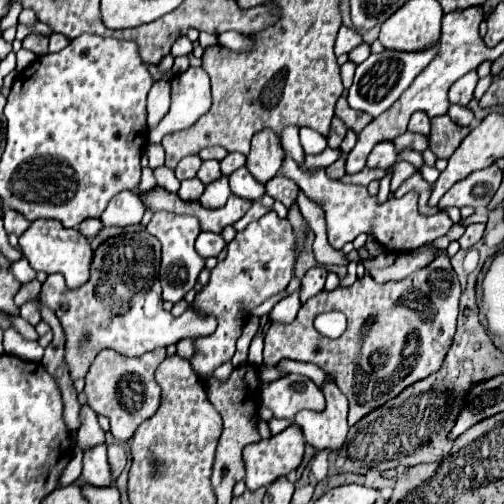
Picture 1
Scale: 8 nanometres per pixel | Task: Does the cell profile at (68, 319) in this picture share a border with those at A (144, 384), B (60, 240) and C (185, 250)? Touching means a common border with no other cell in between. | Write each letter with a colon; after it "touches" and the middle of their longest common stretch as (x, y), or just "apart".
A: touches (122, 354)
B: touches (88, 275)
C: touches (159, 262)

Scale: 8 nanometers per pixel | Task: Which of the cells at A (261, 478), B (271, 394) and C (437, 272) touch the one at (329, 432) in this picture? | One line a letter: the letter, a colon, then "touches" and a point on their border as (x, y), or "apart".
A: touches (301, 430)
B: touches (313, 409)
C: touches (345, 397)

